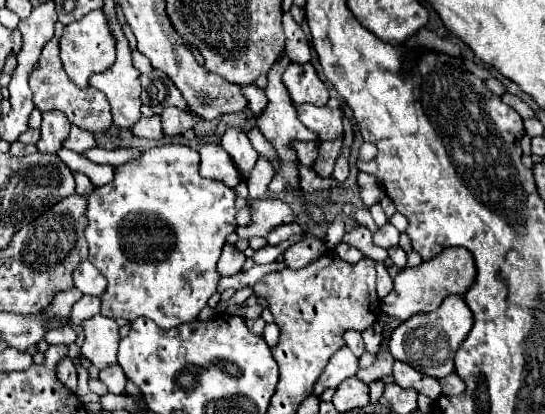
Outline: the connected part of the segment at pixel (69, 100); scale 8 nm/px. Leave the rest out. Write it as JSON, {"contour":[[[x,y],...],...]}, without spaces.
{"contour":[[[51,38],[43,46],[37,68],[33,68],[33,72],[29,76],[29,86],[33,90],[33,102],[41,112],[49,112],[49,110],[67,112],[67,116],[73,124],[87,128],[89,132],[105,132],[113,124],[109,104],[107,104],[107,98],[103,96],[103,92],[99,92],[97,88],[91,88],[91,86],[79,88],[67,78],[63,64],[59,60],[59,40],[57,38]]]}

